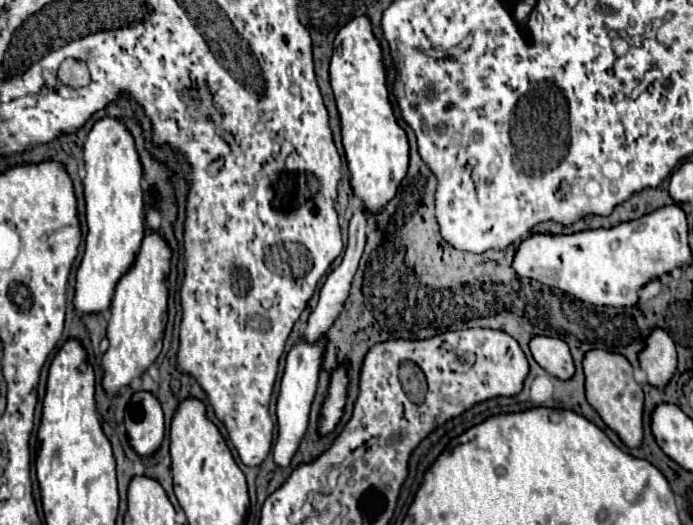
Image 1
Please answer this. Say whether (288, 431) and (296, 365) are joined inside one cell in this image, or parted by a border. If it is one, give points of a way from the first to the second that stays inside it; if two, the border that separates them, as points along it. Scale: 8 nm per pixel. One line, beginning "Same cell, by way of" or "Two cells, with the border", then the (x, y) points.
Same cell, by way of (292, 397)

